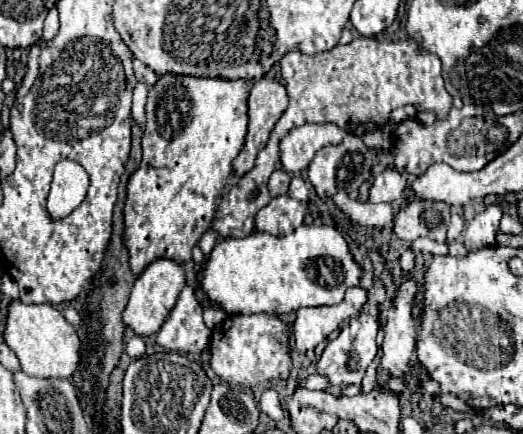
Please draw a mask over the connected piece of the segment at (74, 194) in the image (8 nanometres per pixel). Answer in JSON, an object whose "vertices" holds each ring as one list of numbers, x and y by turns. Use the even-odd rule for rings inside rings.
{"vertices":[[60,161,56,165,52,189,48,195,48,213,52,215,52,219,70,215,84,201,88,185,88,175,80,163]]}

